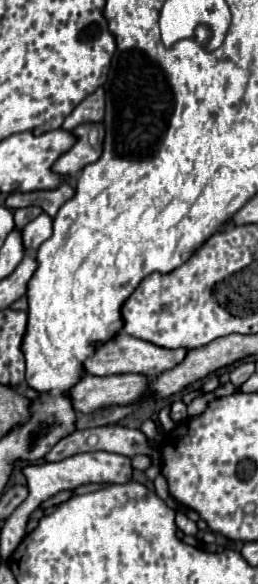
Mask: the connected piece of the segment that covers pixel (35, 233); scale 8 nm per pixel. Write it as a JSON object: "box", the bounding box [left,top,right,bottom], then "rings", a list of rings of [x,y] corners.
{"box":[23,213,51,251],"rings":[[[41,213],[37,219],[33,219],[31,223],[25,225],[23,233],[23,247],[25,251],[37,251],[39,245],[51,237],[51,217],[47,213]]]}

